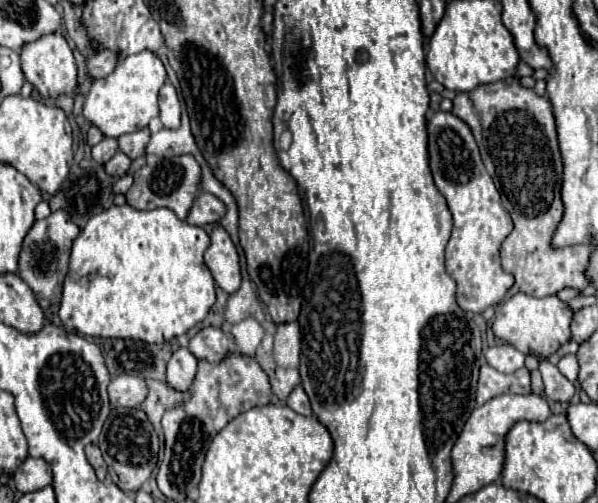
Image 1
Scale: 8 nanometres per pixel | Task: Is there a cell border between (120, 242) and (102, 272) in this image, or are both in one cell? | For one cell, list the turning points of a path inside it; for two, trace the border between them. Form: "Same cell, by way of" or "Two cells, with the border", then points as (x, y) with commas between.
Same cell, by way of (110, 244)

